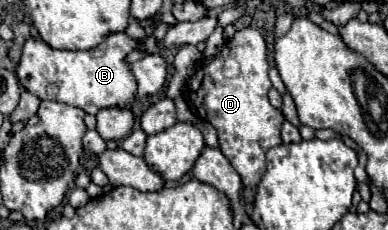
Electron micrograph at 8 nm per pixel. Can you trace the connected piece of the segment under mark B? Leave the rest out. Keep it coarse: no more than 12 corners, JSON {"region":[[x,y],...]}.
{"region":[[110,34],[86,52],[24,42],[16,74],[40,100],[96,114],[130,106],[124,58],[136,40]]}

